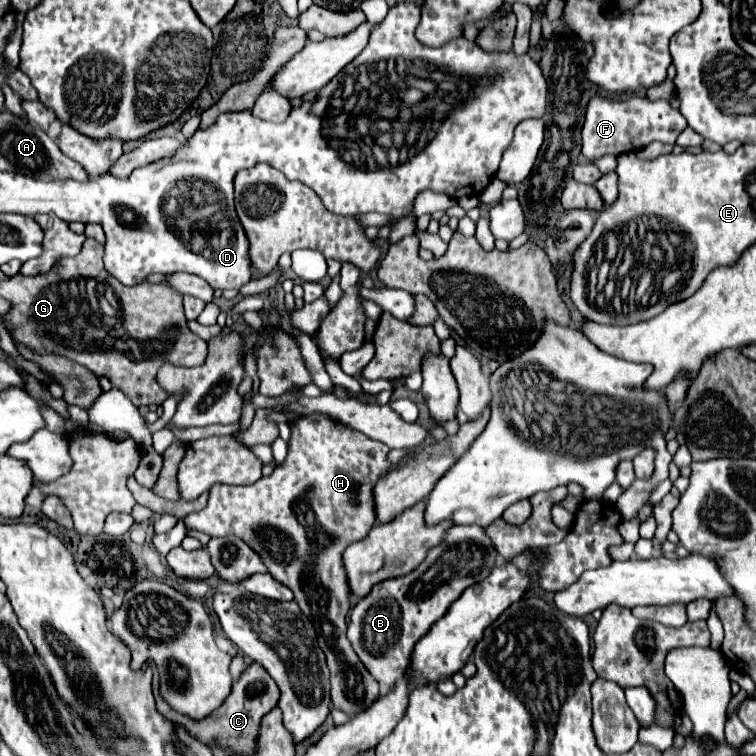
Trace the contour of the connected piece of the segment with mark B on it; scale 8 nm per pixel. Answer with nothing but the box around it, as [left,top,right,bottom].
[348,526,496,688]

